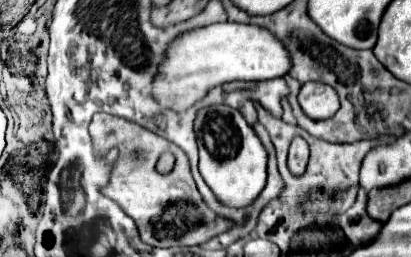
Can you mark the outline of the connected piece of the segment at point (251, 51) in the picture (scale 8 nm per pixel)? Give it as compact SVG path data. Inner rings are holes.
M214 23L178 35L164 53L164 59L150 85L150 95L164 109L186 111L202 101L210 89L230 81L266 81L288 73L288 51L262 27L244 23Z

